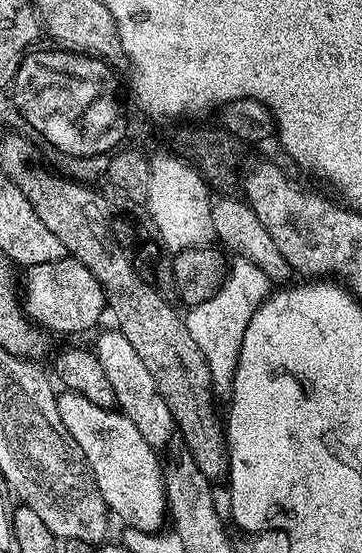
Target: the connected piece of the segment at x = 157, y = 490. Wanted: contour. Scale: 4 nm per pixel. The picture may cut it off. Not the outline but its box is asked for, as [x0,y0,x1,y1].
[58,390,168,532]

